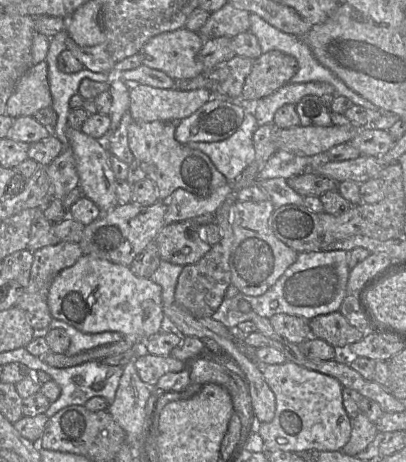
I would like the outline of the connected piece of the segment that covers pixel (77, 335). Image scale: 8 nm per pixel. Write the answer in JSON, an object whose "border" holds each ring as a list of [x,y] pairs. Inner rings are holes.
{"border":[[[52,319],[47,329],[35,330],[34,337],[45,337],[47,332],[53,328],[65,330],[70,338],[70,346],[65,353],[67,356],[74,356],[81,352],[93,349],[102,345],[119,342],[124,339],[120,332],[101,332],[96,334],[87,334],[77,330],[75,327],[58,319]]]}

